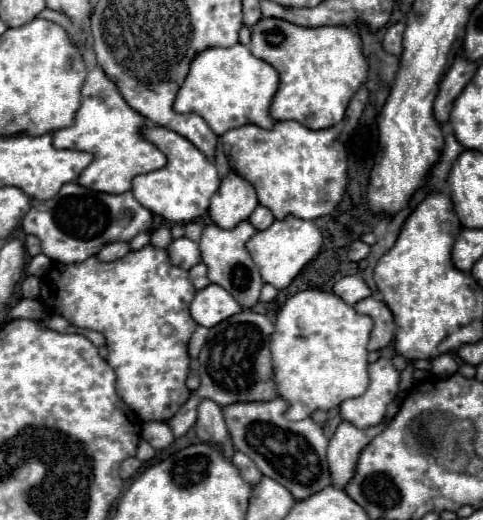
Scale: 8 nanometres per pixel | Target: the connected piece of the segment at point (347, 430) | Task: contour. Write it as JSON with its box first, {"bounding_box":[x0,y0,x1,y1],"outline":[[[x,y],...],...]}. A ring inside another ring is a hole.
{"bounding_box":[327,421,387,489],"outline":[[[345,421],[339,423],[327,449],[331,485],[339,489],[345,489],[349,485],[349,481],[355,477],[361,451],[373,441],[375,435],[383,431],[385,425],[387,423],[383,421],[371,429],[355,429],[351,423]]]}

